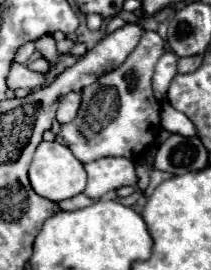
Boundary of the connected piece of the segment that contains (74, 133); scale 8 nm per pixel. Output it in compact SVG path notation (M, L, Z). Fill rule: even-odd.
M147 30L137 48L127 56L127 60L119 68L99 76L97 82L81 90L81 108L77 118L71 124L63 124L57 136L57 140L67 144L67 148L77 156L77 160L91 162L101 156L123 156L135 160L157 138L155 130L159 128L161 106L153 96L151 76L161 54L163 54L161 36L157 32ZM129 70L135 70L139 80L135 92L129 92L123 80L123 76Z

